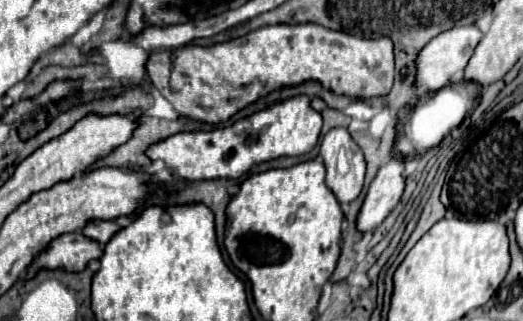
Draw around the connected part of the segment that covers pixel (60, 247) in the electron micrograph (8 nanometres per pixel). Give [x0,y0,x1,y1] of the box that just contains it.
[25,232,103,278]

